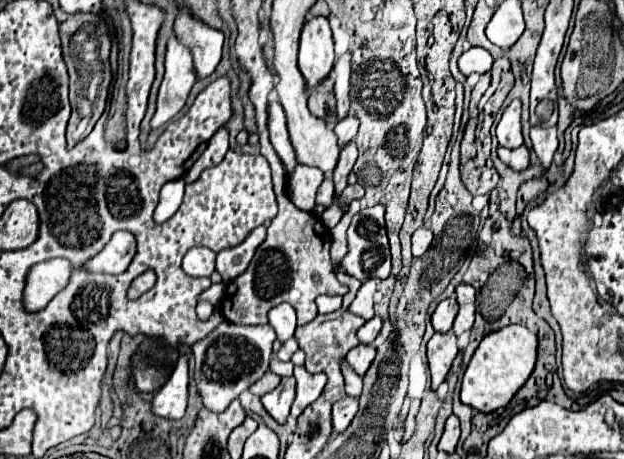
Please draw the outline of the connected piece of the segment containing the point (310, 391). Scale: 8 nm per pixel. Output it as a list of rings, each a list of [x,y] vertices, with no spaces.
[[[304,366],[294,368],[296,378],[296,400],[292,404],[292,416],[298,418],[308,404],[312,404],[326,386],[326,374],[310,374]]]

